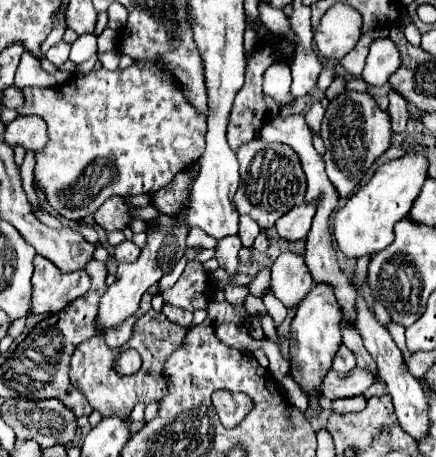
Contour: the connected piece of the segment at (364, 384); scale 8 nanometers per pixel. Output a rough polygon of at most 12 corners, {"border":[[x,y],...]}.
{"border":[[368,368],[348,374],[330,370],[320,386],[324,398],[350,398],[376,382]]}

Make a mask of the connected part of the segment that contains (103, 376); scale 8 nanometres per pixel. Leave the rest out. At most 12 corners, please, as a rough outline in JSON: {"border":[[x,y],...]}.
{"border":[[150,310],[132,340],[142,368],[118,374],[116,350],[82,342],[70,380],[104,418],[164,400],[164,364],[186,328]]}

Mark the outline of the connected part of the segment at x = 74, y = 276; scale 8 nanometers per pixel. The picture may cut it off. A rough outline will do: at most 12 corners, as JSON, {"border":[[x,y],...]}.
{"border":[[34,258],[30,314],[56,314],[90,288],[86,270],[64,274]]}

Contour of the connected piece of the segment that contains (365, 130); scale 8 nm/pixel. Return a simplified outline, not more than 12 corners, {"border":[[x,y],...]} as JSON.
{"border":[[370,94],[330,100],[326,174],[346,198],[390,146],[390,114]]}

